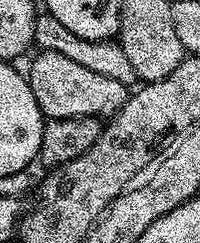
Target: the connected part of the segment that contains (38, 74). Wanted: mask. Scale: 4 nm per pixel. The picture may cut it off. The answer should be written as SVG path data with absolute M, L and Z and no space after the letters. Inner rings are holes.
M40 50L37 55L32 62L32 67L26 70L26 77L34 92L34 100L38 100L38 108L45 119L98 118L104 120L120 110L129 96L129 87L118 80L110 80L110 76L102 76L102 72L90 72L90 68L70 60L70 56L62 56L62 52Z

